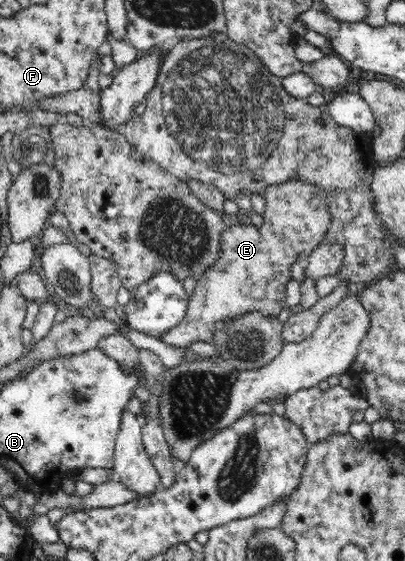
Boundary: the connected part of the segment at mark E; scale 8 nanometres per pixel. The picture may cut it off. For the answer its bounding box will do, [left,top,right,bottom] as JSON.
[155,182,329,348]

